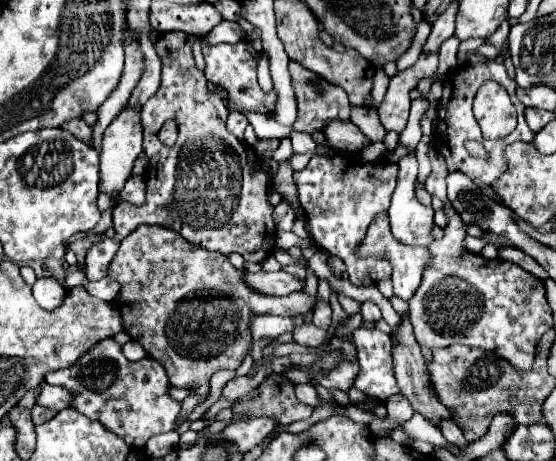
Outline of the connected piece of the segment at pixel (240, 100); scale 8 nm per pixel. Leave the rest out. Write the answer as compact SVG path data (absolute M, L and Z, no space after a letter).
M203 44L203 56L207 62L205 78L213 84L225 86L229 92L229 106L235 110L251 110L261 114L273 114L277 94L275 92L263 92L257 82L257 60L253 58L251 46L235 46L235 44L217 44L217 46L205 46Z

